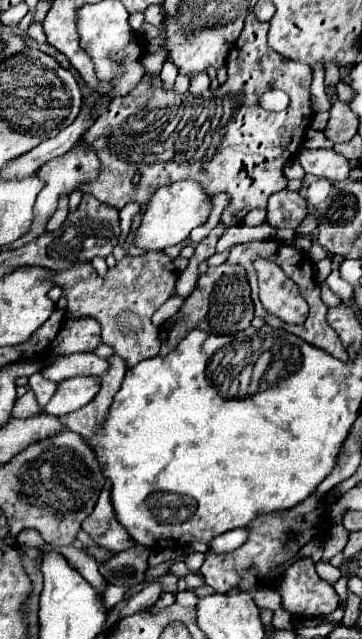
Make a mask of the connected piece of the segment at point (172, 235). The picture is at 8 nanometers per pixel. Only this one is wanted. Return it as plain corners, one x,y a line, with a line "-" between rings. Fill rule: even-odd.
182,180
182,182
174,182
170,186
160,188
154,194
154,200
150,200
150,204
142,216
142,224
136,232
134,244
138,248
146,248
146,250
162,250
166,246
174,246
174,244
182,242
190,234
192,228
206,222
206,216
210,212
208,198
210,196
194,180

